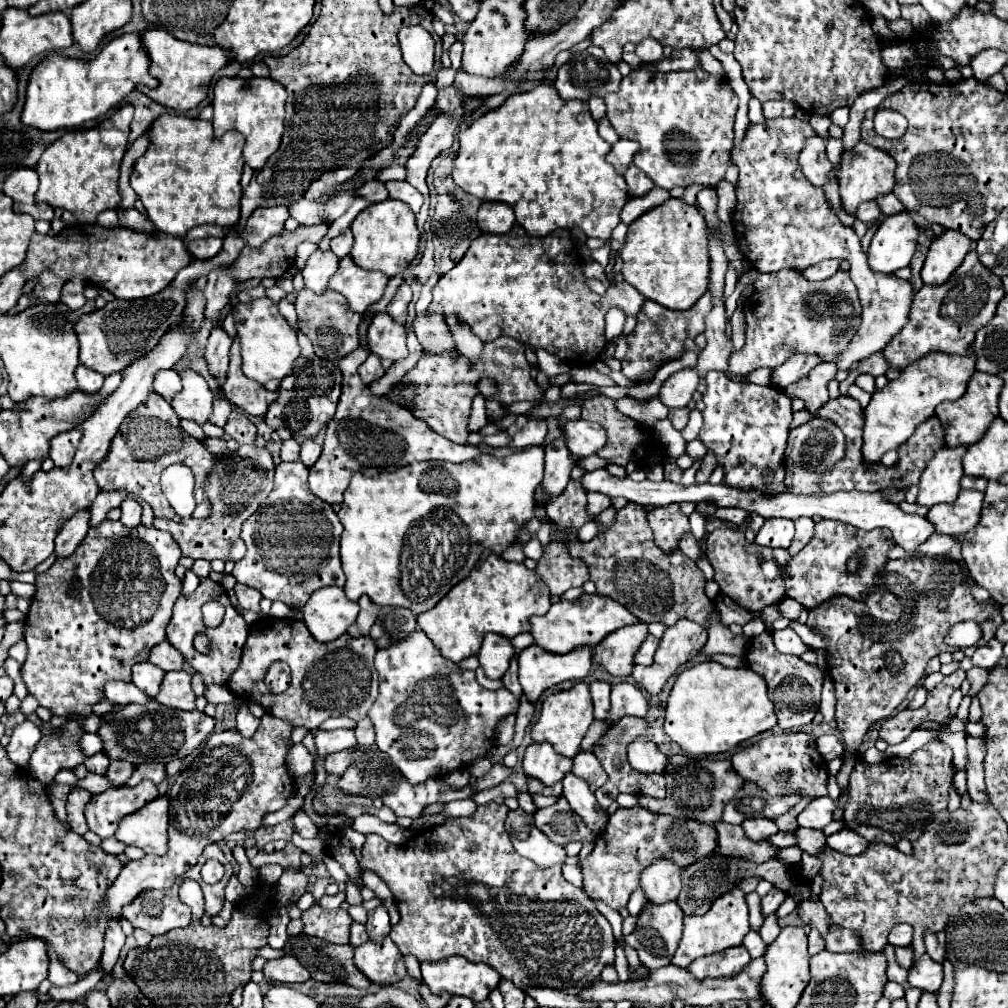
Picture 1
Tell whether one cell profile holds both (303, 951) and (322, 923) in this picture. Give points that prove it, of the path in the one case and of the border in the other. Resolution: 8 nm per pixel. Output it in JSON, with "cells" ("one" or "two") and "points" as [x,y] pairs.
{"cells":"two","points":[[303,932],[306,935],[324,939],[328,943],[338,945],[349,944]]}

